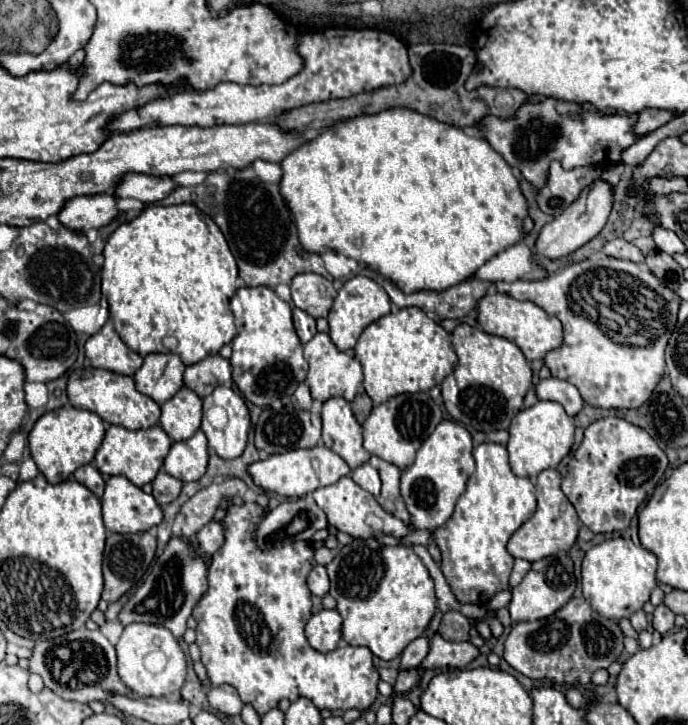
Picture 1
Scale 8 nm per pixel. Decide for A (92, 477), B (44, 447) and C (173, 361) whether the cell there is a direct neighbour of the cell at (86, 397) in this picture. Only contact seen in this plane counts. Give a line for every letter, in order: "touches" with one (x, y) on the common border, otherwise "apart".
A: apart
B: touches (90, 411)
C: touches (144, 393)

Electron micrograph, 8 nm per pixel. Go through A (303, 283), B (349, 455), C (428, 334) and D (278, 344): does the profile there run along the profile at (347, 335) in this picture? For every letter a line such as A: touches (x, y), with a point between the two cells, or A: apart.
A: touches (332, 303)
B: apart
C: touches (367, 326)
D: apart

